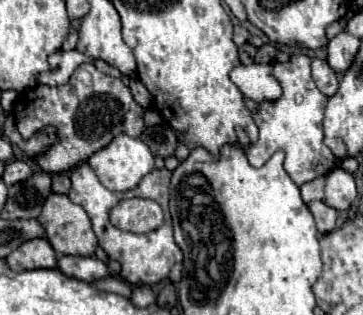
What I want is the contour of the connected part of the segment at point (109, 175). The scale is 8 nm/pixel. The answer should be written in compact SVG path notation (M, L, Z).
M118 134L108 146L92 154L88 164L106 188L132 190L154 170L154 156L140 138Z

